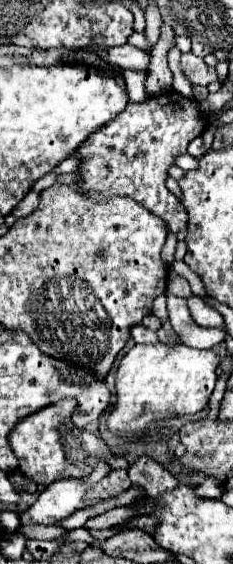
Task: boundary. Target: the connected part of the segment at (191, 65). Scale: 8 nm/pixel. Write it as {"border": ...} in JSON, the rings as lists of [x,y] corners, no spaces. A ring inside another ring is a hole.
{"border":[[[187,52],[187,54],[181,54],[181,60],[179,60],[179,66],[181,70],[185,72],[187,80],[193,84],[193,86],[207,86],[211,82],[217,82],[217,72],[215,68],[209,68],[203,58],[195,56],[193,52]]]}

